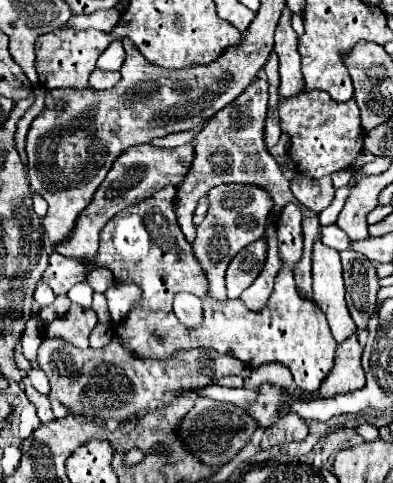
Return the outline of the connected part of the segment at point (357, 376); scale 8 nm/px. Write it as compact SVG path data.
M356 335L340 343L334 369L330 371L330 377L326 377L326 381L322 383L322 389L318 391L320 397L334 397L340 393L352 393L356 389L362 389L366 385L366 375L360 357L362 347Z

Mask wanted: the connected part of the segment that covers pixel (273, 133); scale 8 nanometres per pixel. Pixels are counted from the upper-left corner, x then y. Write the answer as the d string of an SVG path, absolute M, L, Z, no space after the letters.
M270 85L270 103L268 103L268 115L266 115L266 123L264 123L264 141L266 147L274 147L282 135L280 131L280 119L278 119L278 87L280 85Z

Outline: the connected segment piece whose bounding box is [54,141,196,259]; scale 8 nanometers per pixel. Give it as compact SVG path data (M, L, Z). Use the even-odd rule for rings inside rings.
M190 141L182 147L174 147L174 149L158 149L152 145L138 145L138 147L122 153L114 161L112 169L108 171L108 175L102 181L102 185L98 187L98 191L94 193L90 205L78 215L72 233L64 241L54 245L54 251L60 255L66 255L66 257L86 257L86 259L94 257L94 253L98 251L98 231L108 223L108 219L112 219L118 211L152 197L158 189L162 189L166 185L180 187L184 183L186 173L194 161L194 145L196 145L194 141Z

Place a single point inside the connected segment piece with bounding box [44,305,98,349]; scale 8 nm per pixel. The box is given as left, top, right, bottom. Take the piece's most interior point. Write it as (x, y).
(75, 329)

